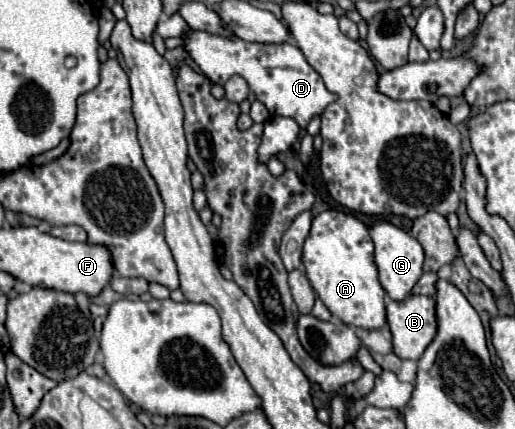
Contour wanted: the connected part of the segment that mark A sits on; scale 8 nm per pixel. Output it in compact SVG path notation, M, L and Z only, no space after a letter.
M324 211L314 217L310 237L302 249L302 263L308 281L334 317L346 325L366 331L382 329L386 325L386 291L378 281L378 267L374 263L374 243L368 227L350 213Z

